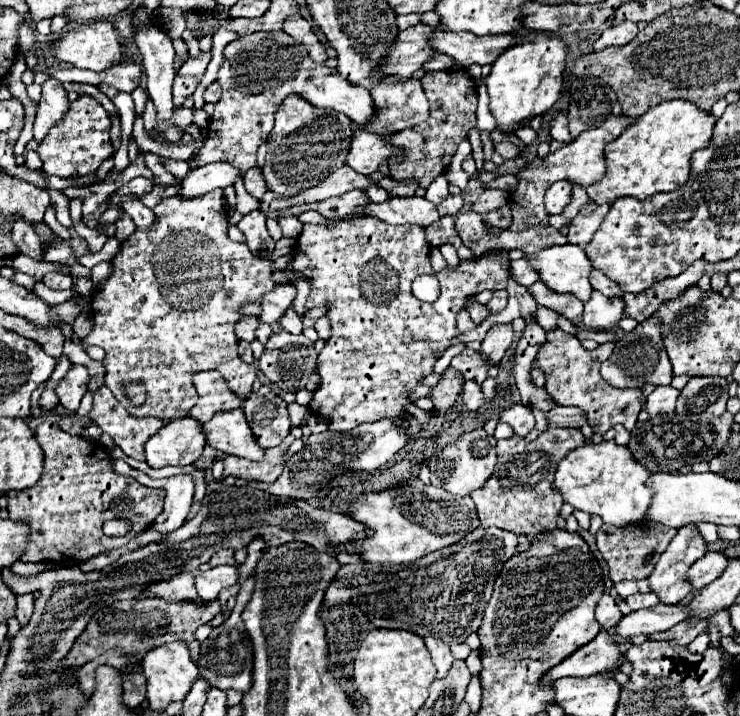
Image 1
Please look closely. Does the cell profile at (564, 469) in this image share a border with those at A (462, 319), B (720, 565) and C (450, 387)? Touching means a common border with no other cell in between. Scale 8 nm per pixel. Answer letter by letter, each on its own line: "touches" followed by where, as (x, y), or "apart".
A: apart
B: apart
C: apart

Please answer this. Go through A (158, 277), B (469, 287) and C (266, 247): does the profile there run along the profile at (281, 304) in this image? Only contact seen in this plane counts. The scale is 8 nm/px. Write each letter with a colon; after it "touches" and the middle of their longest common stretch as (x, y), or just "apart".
A: touches (266, 293)
B: touches (282, 283)
C: apart

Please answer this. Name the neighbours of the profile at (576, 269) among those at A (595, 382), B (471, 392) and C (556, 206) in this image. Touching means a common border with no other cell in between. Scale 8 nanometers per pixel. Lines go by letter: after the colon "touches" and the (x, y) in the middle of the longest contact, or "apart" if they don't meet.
A: apart
B: apart
C: apart

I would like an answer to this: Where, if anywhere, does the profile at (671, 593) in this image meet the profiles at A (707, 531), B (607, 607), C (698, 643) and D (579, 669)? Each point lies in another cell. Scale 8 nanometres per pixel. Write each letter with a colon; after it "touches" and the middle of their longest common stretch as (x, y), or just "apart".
A: touches (700, 535)
B: apart
C: apart
D: apart

